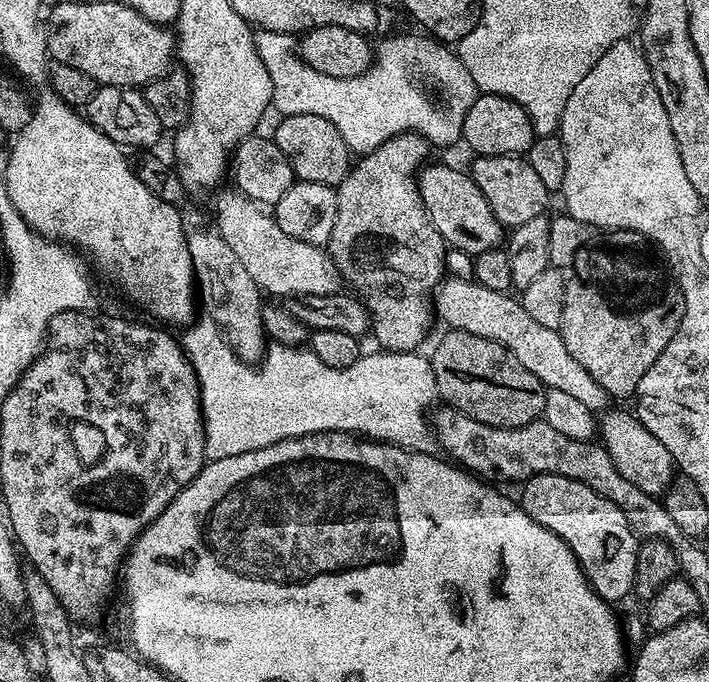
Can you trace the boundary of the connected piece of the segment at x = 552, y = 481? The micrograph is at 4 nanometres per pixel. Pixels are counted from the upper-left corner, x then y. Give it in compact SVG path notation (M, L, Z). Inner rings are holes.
M558 474L531 476L523 481L522 488L524 493L518 496L520 507L538 526L546 526L546 530L558 534L570 546L588 585L602 599L617 602L632 592L638 537L630 530L626 514L610 498L602 498L590 486Z

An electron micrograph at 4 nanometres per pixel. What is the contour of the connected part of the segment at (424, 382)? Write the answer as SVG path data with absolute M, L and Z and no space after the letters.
M207 318L200 319L183 329L182 347L200 384L200 411L204 413L204 454L208 460L230 458L234 454L262 450L274 442L323 432L350 432L357 438L379 440L382 444L399 444L401 448L414 452L433 451L434 432L429 417L428 420L424 417L424 411L432 399L437 399L438 393L432 362L427 355L420 356L419 351L375 350L369 356L368 353L360 355L354 366L331 368L307 347L291 348L269 343L264 359L253 366L238 359L215 322Z

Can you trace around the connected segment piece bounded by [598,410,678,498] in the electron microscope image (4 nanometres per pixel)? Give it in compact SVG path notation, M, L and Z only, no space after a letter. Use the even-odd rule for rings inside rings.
M605 411L599 417L598 436L604 439L601 440L602 447L610 454L618 474L622 474L622 478L629 482L634 482L634 486L638 486L638 490L646 495L663 497L664 491L671 486L678 472L676 465L672 463L670 450L666 450L666 446L662 446L662 442L658 442L658 438L654 438L654 434L650 434L650 430L646 430L646 426L642 426L642 422L631 411L612 411Z

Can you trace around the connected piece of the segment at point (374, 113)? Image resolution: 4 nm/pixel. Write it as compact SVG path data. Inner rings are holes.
M260 30L256 32L256 49L258 58L270 73L272 87L271 107L280 111L281 117L294 114L318 114L318 118L326 118L326 122L334 122L338 134L342 134L342 142L346 142L349 153L363 154L373 152L382 142L394 138L403 132L417 132L426 138L433 149L452 148L461 143L464 135L464 119L474 106L478 89L474 78L470 78L470 70L462 66L460 57L451 47L442 46L441 41L427 35L396 36L389 34L379 41L374 48L372 64L361 76L354 78L330 78L330 74L322 74L314 70L314 66L307 64L300 57L298 40L293 33L275 32L274 30ZM420 80L433 80L440 84L440 104L435 104L424 93Z

